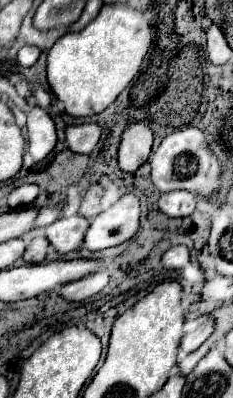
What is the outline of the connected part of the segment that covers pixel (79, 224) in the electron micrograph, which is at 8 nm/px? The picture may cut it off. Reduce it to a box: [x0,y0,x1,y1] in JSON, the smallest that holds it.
[45,215,89,253]

